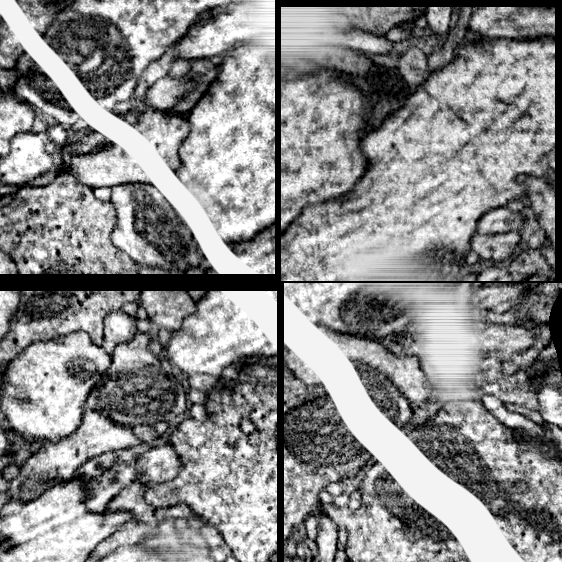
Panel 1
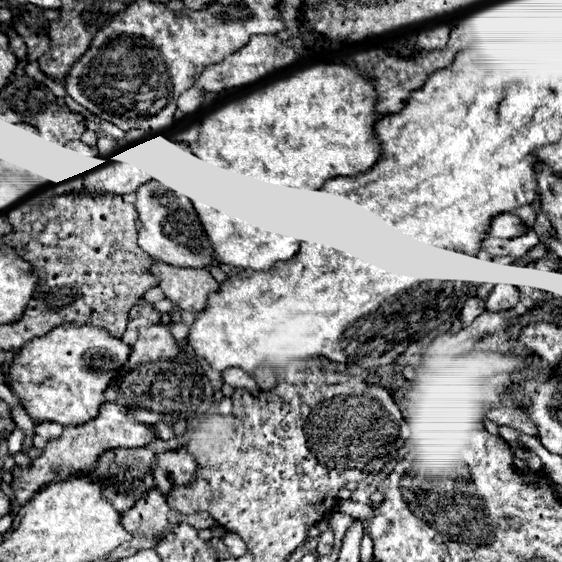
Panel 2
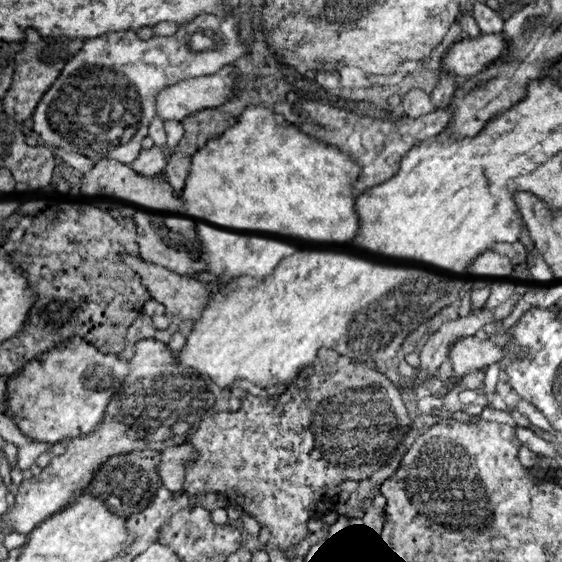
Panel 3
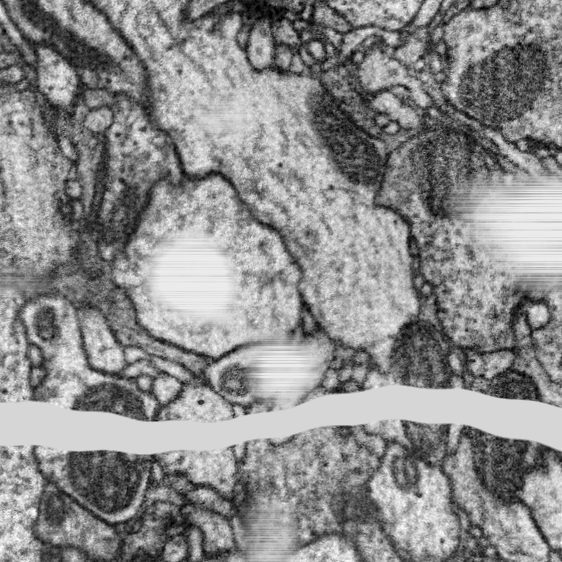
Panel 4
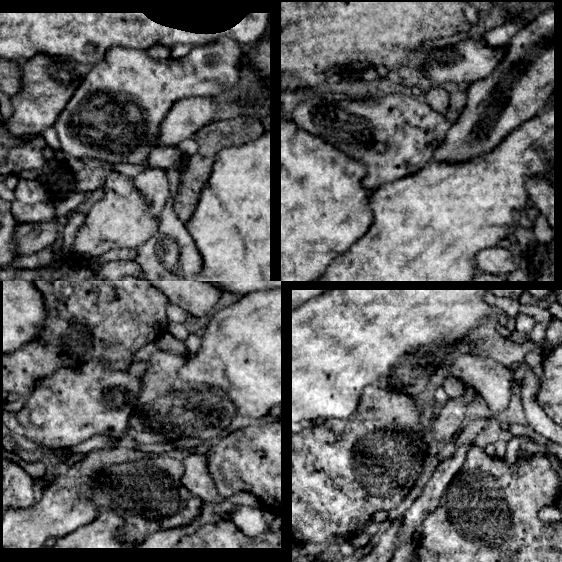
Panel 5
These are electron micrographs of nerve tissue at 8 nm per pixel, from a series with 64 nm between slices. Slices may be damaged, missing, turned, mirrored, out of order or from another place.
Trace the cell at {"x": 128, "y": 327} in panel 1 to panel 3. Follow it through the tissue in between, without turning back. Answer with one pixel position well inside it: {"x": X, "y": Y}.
{"x": 144, "y": 329}

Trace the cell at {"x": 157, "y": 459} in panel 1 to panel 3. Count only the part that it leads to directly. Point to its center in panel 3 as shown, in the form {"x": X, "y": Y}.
{"x": 172, "y": 468}

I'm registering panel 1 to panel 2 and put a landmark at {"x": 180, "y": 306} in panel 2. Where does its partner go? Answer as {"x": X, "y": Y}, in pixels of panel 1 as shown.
{"x": 151, "y": 319}

